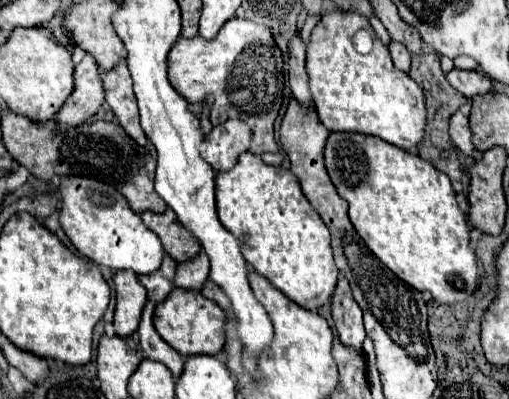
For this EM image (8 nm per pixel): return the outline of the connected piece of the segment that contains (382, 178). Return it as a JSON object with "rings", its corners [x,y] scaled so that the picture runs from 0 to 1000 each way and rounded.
{"rings":[[[650,333],[639,363],[639,424],[662,474],[662,484],[686,509],[686,549],[694,559],[694,569],[701,574],[701,584],[709,589],[709,599],[717,604],[717,614],[745,644],[745,654],[764,669],[788,704],[811,714],[819,729],[843,729],[851,739],[855,754],[862,759],[898,759],[898,754],[914,754],[937,719],[937,644],[929,634],[929,624],[921,619],[921,559],[914,534],[902,524],[898,504],[894,504],[894,479],[886,469],[886,454],[874,434],[851,424],[851,414],[843,414],[843,404],[827,398],[823,388],[811,388],[804,378],[780,373],[776,363],[764,363],[760,353],[749,353],[741,343],[717,343],[713,333]]]}

